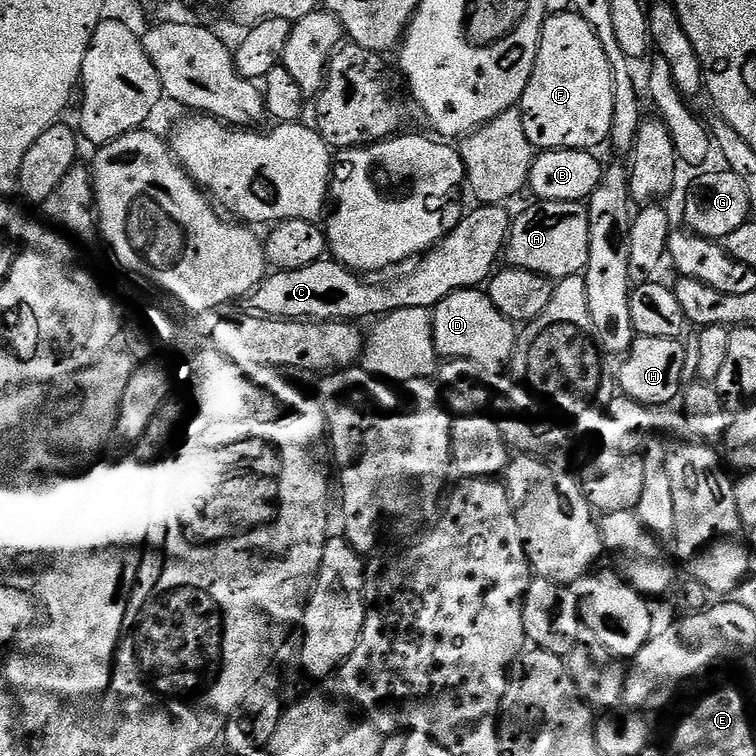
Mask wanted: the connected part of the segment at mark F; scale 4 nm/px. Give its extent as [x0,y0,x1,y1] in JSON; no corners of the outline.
[518,11,614,149]

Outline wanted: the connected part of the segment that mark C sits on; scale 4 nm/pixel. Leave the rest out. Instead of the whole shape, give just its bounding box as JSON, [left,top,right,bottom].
[254,204,513,322]

